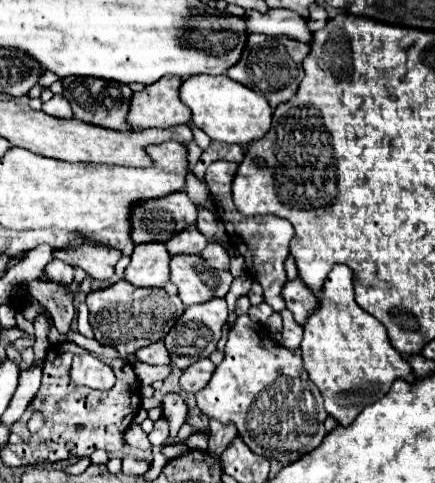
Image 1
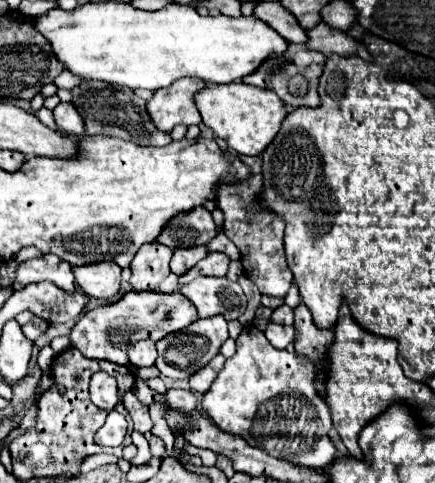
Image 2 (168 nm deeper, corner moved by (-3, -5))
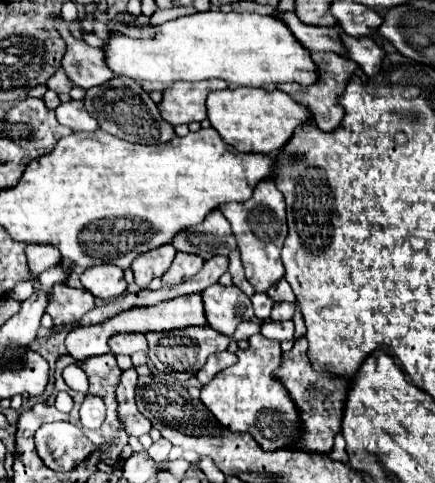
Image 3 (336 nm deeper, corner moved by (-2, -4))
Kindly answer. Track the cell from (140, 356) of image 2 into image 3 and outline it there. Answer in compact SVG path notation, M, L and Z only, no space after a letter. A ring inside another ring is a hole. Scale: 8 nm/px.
M122 333L122 335L114 335L114 339L110 339L110 349L114 355L118 355L118 353L132 355L136 351L146 351L148 343L142 333Z

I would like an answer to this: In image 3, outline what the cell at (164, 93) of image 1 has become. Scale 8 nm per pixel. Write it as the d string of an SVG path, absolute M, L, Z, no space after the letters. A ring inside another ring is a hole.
M220 79L198 81L198 83L176 83L174 89L164 91L164 99L160 103L162 117L170 125L192 123L206 119L206 95L210 91L228 89L228 85Z

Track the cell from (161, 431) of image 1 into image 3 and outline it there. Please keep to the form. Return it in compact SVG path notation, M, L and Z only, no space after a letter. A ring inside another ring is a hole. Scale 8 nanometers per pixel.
M160 439L160 441L152 443L152 447L148 449L148 453L150 453L150 457L152 457L156 463L162 463L162 461L166 461L166 457L168 457L170 449L172 449L170 441L166 441L166 439Z

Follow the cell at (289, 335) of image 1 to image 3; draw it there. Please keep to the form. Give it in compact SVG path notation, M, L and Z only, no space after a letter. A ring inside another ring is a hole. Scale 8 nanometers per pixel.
M274 303L270 317L272 317L272 321L284 321L284 319L292 319L294 311L296 311L294 303Z

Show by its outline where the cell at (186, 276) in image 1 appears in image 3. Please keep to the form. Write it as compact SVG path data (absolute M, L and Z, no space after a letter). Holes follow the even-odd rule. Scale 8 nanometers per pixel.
M216 283L206 291L202 291L202 299L210 327L214 327L218 333L226 337L232 337L232 333L242 321L254 319L250 297L244 295L244 291L240 291L234 285L224 287Z

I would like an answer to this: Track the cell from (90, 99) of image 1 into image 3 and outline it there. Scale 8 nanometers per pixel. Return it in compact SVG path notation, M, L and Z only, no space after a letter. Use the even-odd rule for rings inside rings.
M116 77L108 81L106 85L88 89L84 105L90 111L90 115L96 117L100 129L124 141L142 143L142 145L158 145L158 143L168 143L170 139L176 137L172 125L162 119L158 105L150 99L150 95L142 89L140 83L134 83L130 79Z

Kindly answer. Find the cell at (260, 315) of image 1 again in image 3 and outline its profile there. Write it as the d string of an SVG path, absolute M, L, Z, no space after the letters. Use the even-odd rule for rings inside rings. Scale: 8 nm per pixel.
M254 293L252 295L252 305L256 311L258 319L268 319L270 317L270 309L272 309L272 299L266 293Z

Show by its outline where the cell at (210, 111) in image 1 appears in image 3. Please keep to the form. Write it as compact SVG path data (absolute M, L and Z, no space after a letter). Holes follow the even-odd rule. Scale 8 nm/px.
M238 87L226 91L214 91L206 99L208 119L212 127L222 135L222 139L242 153L266 153L276 155L294 135L294 129L312 121L312 111L294 101L290 95L278 91L276 87L254 89Z

